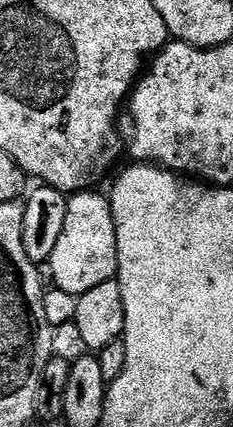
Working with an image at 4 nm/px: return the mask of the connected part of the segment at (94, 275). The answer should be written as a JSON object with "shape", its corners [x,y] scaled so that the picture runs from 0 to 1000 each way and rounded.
{"shape":[[[369,443],[292,459],[288,508],[270,518],[270,546],[236,571],[236,593],[219,593],[202,635],[227,642],[240,679],[279,681],[296,691],[352,691],[373,677],[408,677],[408,667],[442,667],[442,658],[489,651],[502,639],[502,539],[485,515],[485,487],[472,468],[412,457],[399,443]]]}

